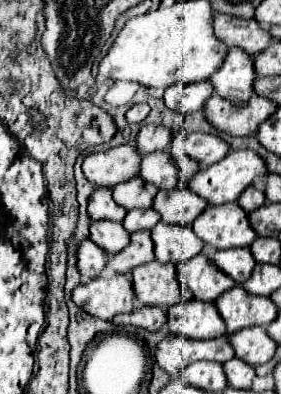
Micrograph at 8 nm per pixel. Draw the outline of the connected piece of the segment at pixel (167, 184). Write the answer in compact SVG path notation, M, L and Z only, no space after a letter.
M154 151L152 155L144 155L138 177L146 183L154 183L158 189L174 189L180 171L182 169L168 159L168 151Z

